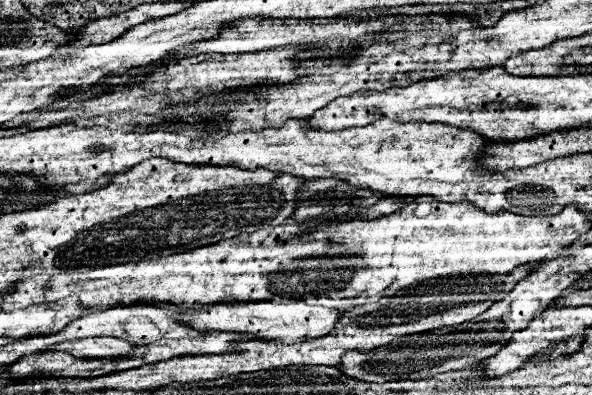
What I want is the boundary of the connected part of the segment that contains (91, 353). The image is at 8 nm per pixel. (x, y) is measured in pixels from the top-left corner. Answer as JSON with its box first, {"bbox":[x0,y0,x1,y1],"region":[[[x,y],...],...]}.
{"bbox":[49,338,133,358],"region":[[[87,338],[87,340],[73,340],[61,342],[49,348],[51,352],[69,352],[77,358],[115,358],[125,356],[133,350],[129,342],[117,338]]]}

